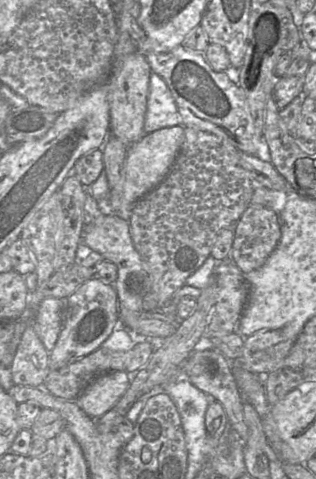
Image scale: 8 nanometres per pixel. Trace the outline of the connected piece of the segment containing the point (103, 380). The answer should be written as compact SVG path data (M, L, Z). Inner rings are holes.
M112 371L95 377L77 398L80 408L96 420L111 410L137 372Z

